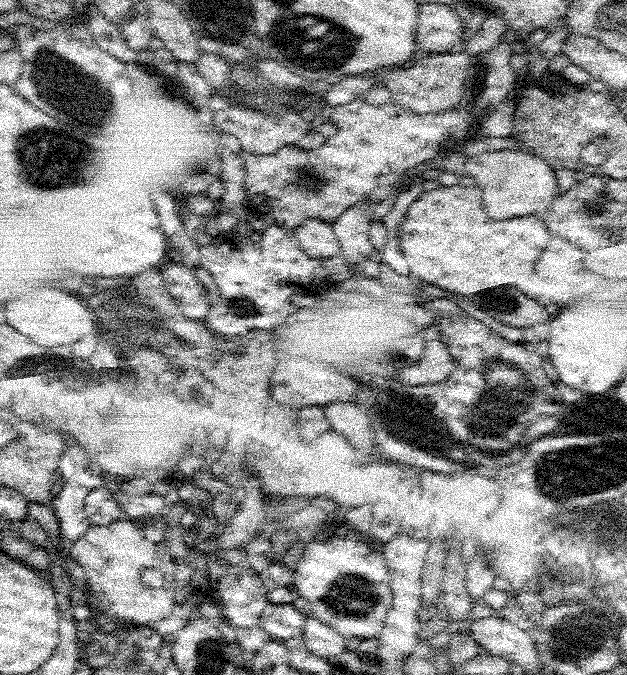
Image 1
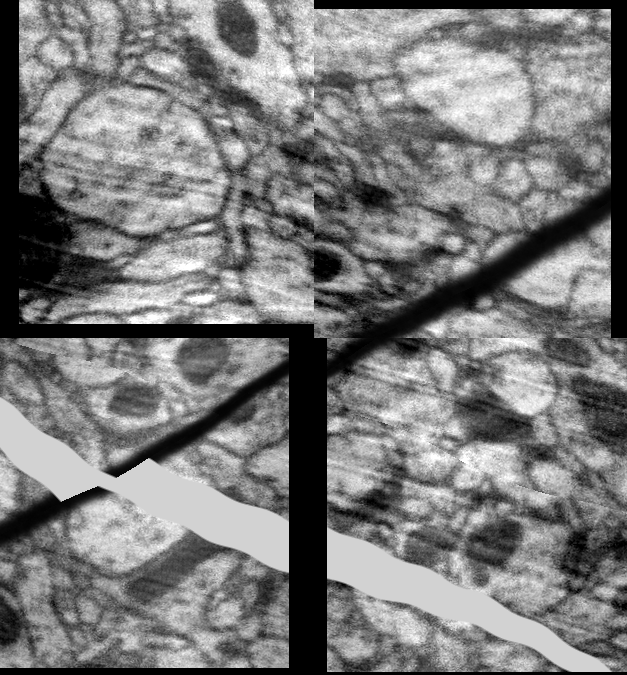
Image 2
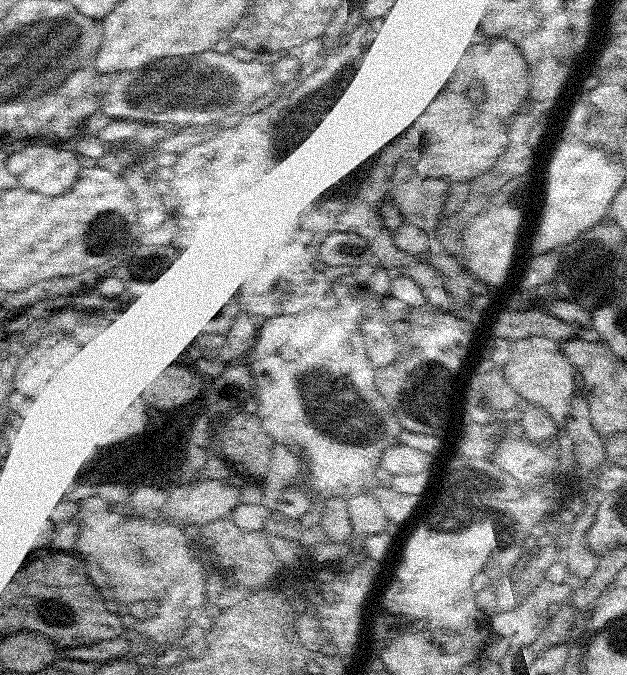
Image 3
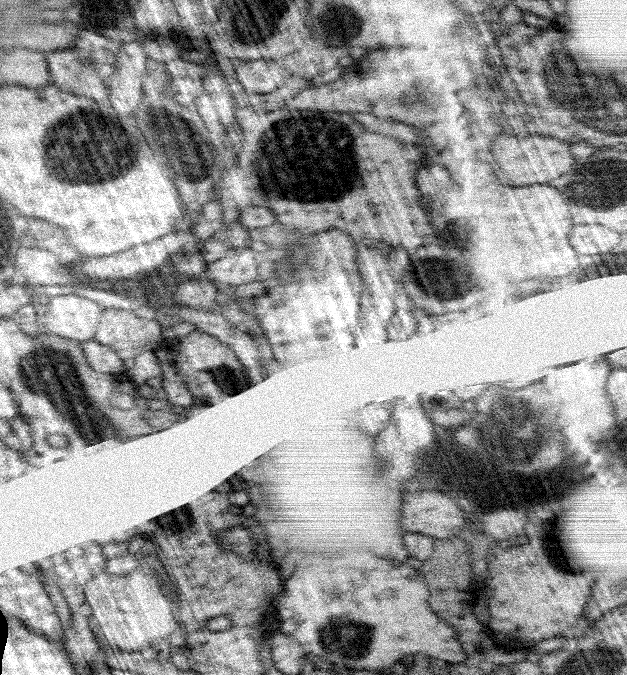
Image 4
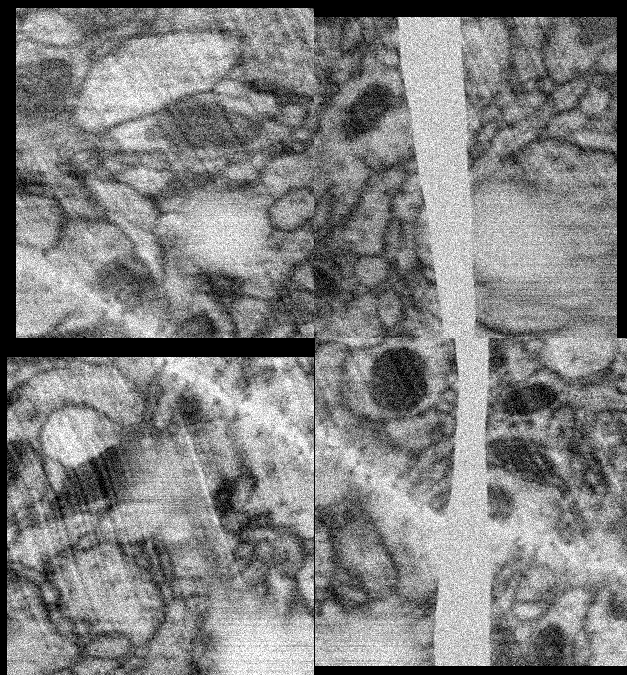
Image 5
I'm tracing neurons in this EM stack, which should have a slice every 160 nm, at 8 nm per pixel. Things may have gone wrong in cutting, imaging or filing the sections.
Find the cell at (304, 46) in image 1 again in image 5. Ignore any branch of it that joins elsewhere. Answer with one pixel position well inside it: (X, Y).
(150, 71)

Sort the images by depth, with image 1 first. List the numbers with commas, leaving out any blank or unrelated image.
1, 4, 3, 5, 2

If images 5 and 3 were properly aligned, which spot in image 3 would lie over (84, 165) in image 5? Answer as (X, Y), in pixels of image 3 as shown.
(90, 123)

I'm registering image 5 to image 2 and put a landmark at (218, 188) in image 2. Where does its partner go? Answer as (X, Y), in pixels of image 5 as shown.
(418, 244)

